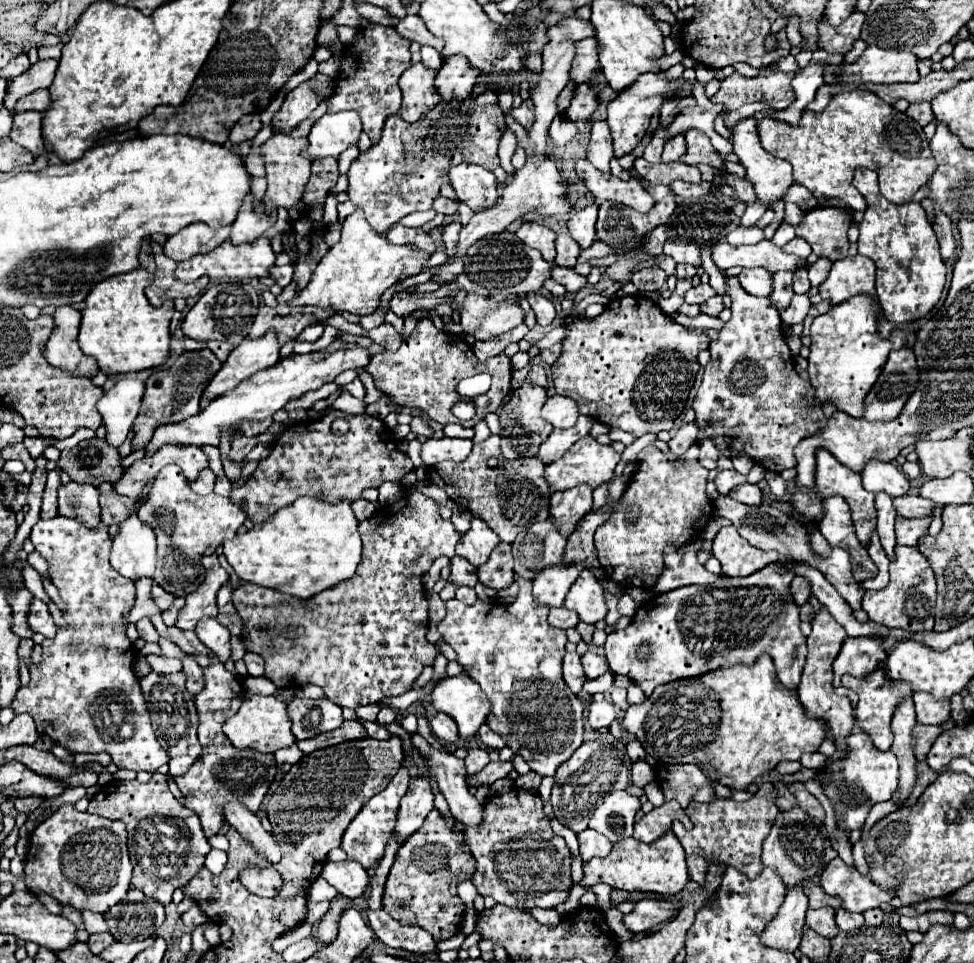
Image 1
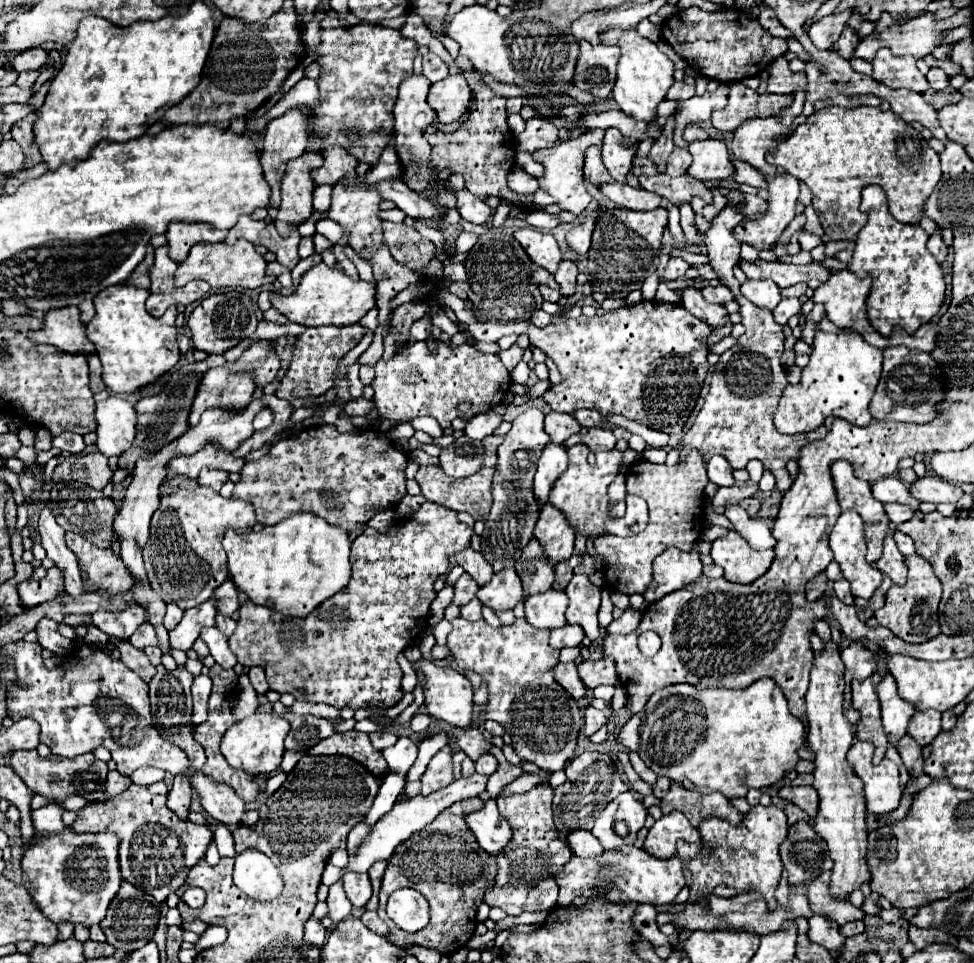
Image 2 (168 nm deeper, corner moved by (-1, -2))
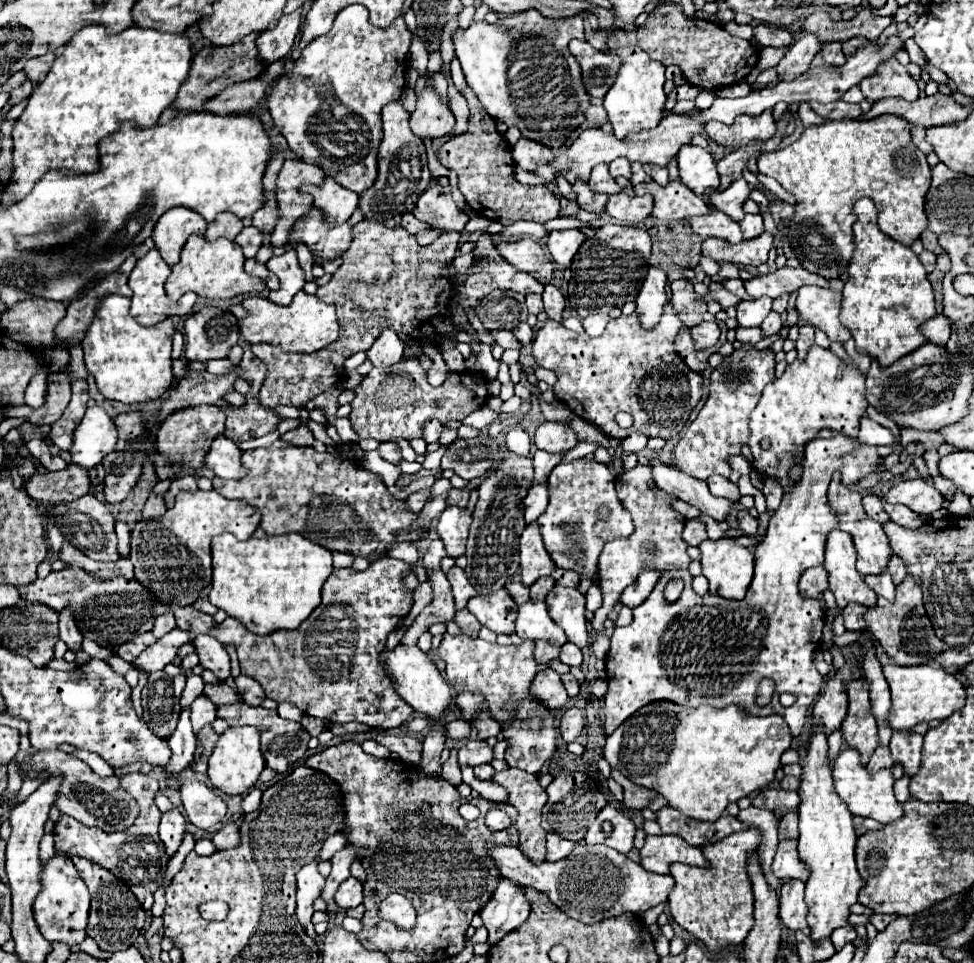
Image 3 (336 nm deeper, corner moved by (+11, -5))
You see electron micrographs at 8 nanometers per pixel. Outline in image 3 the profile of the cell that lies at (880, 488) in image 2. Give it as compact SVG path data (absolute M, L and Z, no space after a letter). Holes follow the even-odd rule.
M882 499L882 507L884 507L884 511L890 515L890 519L892 519L894 523L902 525L902 527L916 529L916 527L924 525L924 521L922 521L922 519L920 519L914 511L910 511L908 507L902 507L902 505L892 505L892 503L886 503L884 499Z

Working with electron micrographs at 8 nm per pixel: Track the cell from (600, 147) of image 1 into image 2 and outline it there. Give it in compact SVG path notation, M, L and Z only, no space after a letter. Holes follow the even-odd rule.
M588 148L586 150L586 162L584 162L584 178L588 184L600 188L600 184L604 182L612 182L614 178L608 174L608 170L602 164L600 158L600 150L598 148Z

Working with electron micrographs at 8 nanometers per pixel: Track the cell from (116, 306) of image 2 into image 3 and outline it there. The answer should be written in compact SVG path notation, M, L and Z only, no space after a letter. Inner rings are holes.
M106 295L98 301L92 325L88 327L82 347L88 373L96 379L98 391L106 399L138 403L160 397L174 381L172 375L172 319L144 327L130 315L130 299L124 295Z

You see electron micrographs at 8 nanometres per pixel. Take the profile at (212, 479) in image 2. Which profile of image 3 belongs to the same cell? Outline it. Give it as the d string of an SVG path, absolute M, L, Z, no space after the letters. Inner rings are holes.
M184 475L180 479L174 479L164 497L167 509L172 507L178 493L182 491L196 491L196 489L198 489L198 479L194 475Z

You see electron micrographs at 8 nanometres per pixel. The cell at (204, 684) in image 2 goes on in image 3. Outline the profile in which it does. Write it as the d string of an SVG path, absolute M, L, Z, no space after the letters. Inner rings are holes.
M184 709L180 713L178 727L172 733L172 737L168 739L168 745L172 749L172 759L166 767L166 773L172 777L178 777L178 773L190 765L194 751L196 751L196 735L194 735L194 729L190 723L190 709Z

